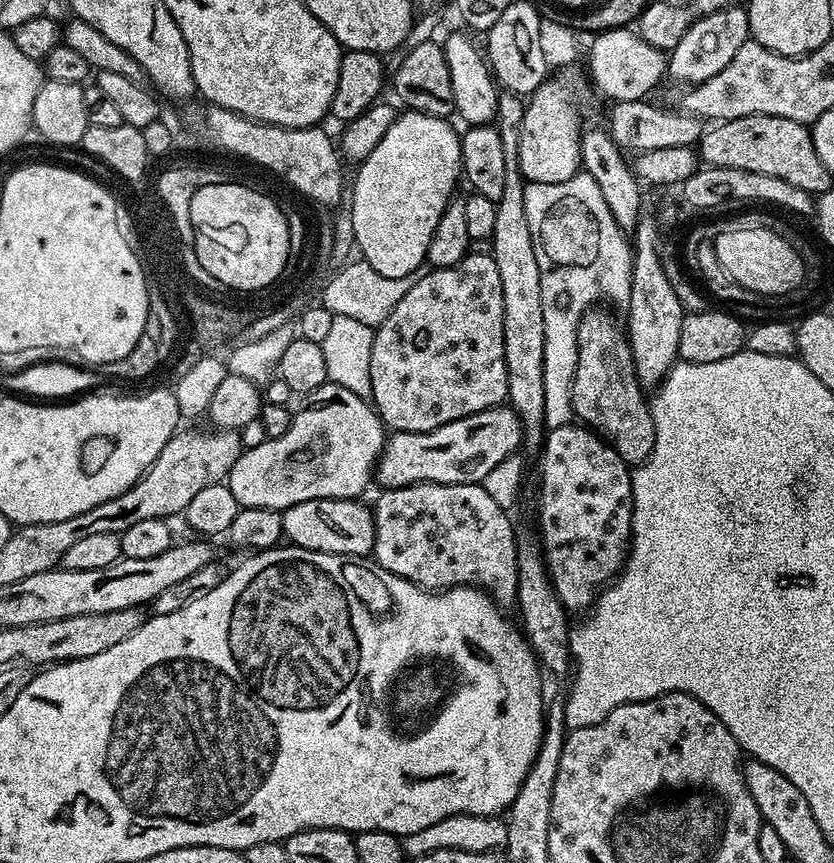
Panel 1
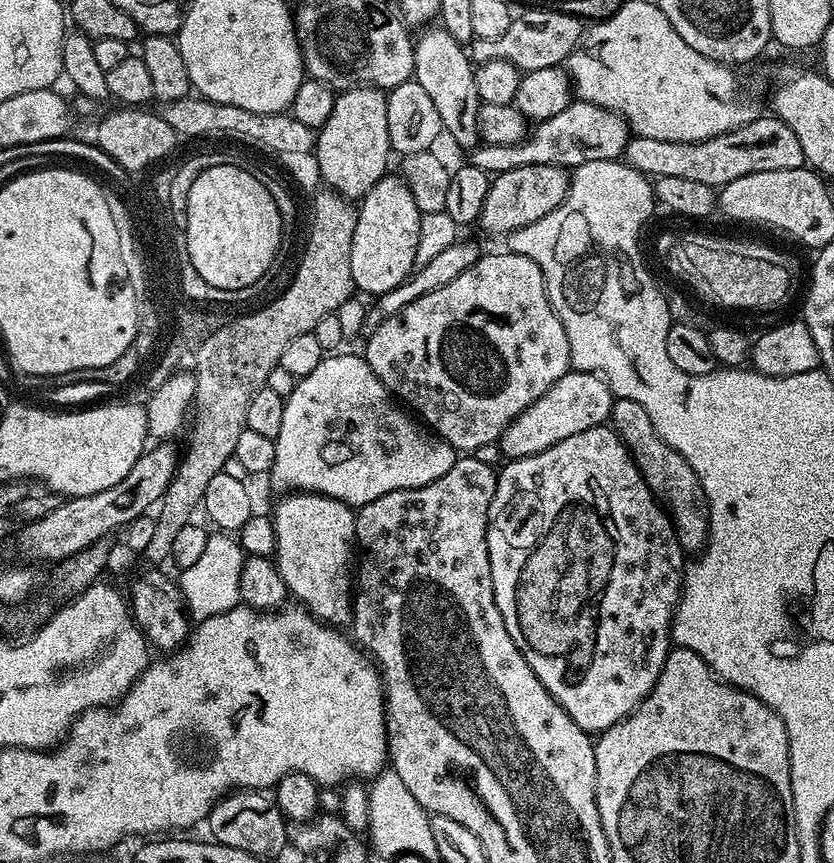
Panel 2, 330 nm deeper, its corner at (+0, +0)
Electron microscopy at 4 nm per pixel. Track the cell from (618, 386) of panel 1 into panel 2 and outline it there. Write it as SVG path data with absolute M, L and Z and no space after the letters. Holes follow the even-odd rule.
M613 399L610 427L631 453L636 469L642 474L656 501L671 516L681 548L691 550L699 540L701 543L708 527L708 510L698 474L694 474L690 462L686 462L686 458L678 454L678 450L674 450L660 437L658 430L654 430L654 422L650 422L650 414L646 414L646 410L638 406L638 402Z

